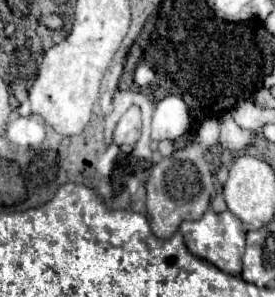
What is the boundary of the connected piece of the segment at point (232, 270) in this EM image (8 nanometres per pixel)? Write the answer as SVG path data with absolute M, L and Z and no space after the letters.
M209 209L197 221L183 221L179 231L183 233L185 245L189 247L189 251L193 251L193 255L197 255L201 259L209 259L209 263L213 263L215 267L221 267L221 271L225 271L229 275L241 273L241 267L243 267L241 259L243 259L243 251L245 251L245 233L241 231L241 221L233 219L233 215L229 215L229 211L215 213Z

